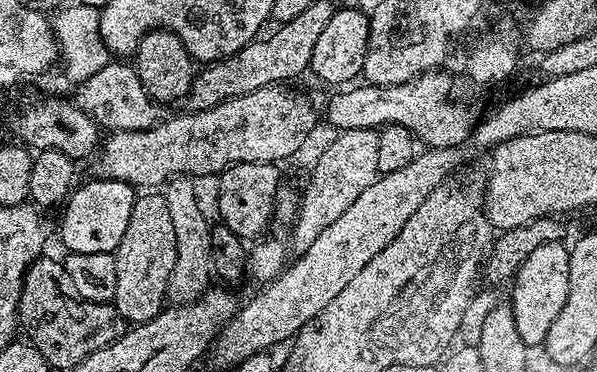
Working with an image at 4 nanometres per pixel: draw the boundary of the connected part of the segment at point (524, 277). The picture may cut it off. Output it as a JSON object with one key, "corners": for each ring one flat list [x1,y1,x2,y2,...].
{"corners":[[563,241,547,242,542,248,534,248,530,256,520,266,512,286,510,305,514,322,522,340,529,348,543,347,546,336,550,332,550,324,558,320,558,312,562,312,562,304,566,304,566,296,570,296,570,250]]}

